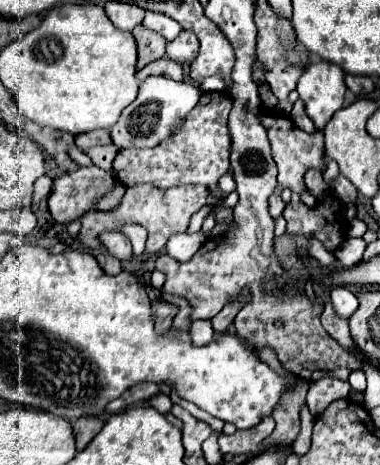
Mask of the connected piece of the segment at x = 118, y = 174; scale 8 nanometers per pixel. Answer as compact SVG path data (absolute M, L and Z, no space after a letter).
M203 92L199 102L205 104L197 104L187 114L185 122L155 148L121 150L113 160L115 178L125 186L151 182L163 190L189 182L215 188L219 178L229 170L231 136L227 130L227 116L233 102L227 98L225 92Z

